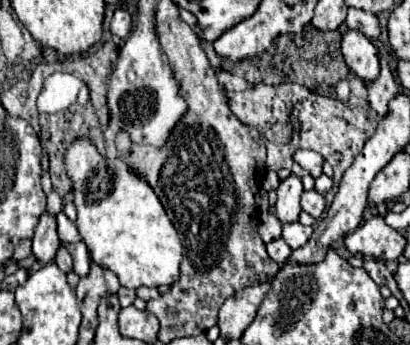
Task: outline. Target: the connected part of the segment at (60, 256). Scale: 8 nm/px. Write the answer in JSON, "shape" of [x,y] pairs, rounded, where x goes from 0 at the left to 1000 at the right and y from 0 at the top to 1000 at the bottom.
{"shape":[[[146,710],[146,722],[141,722],[141,733],[137,733],[137,768],[156,786],[156,791],[166,791],[166,786],[176,786],[176,739],[166,733],[166,722],[156,716],[156,710]]]}

